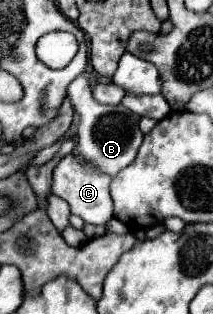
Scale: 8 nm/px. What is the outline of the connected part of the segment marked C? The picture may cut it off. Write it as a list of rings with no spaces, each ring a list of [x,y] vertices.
[[[67,154],[53,170],[53,194],[67,200],[71,206],[71,212],[81,216],[87,224],[107,224],[113,218],[113,200],[109,194],[111,178],[97,172],[95,168],[89,168],[87,162],[75,158],[73,154]]]

